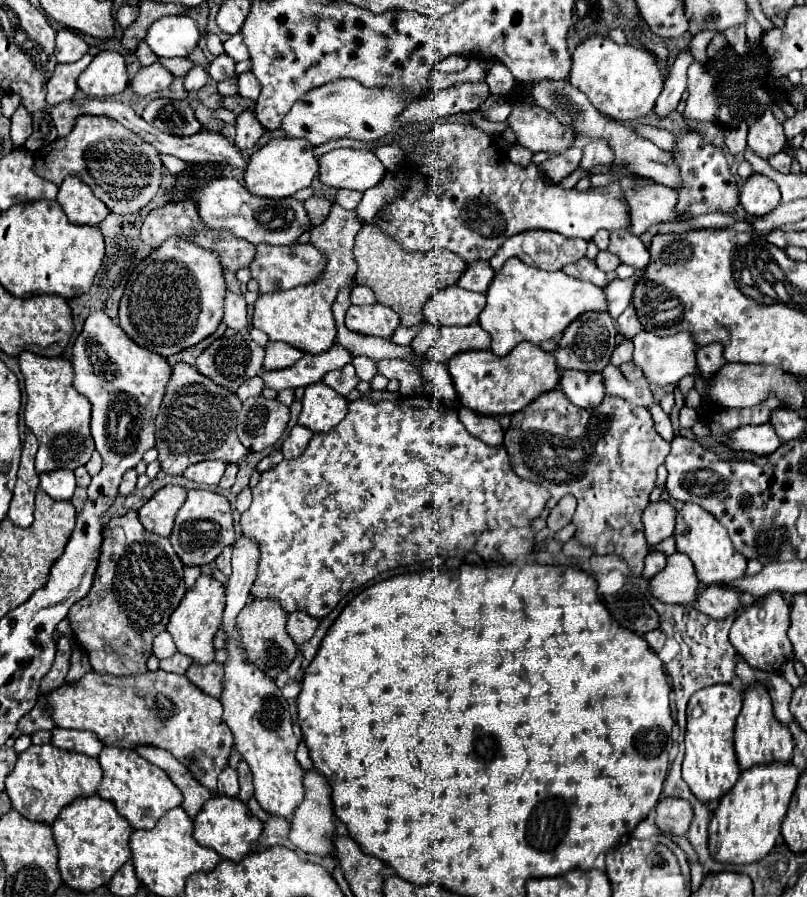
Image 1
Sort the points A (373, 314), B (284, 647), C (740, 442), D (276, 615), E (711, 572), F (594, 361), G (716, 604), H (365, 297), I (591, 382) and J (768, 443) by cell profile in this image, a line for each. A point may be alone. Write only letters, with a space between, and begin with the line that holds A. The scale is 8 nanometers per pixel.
A
B D
C J
E
F
G
H
I

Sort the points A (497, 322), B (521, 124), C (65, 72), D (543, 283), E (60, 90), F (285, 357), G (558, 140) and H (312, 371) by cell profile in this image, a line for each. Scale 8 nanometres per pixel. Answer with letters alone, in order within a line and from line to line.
A D
B G
C E
F
H

